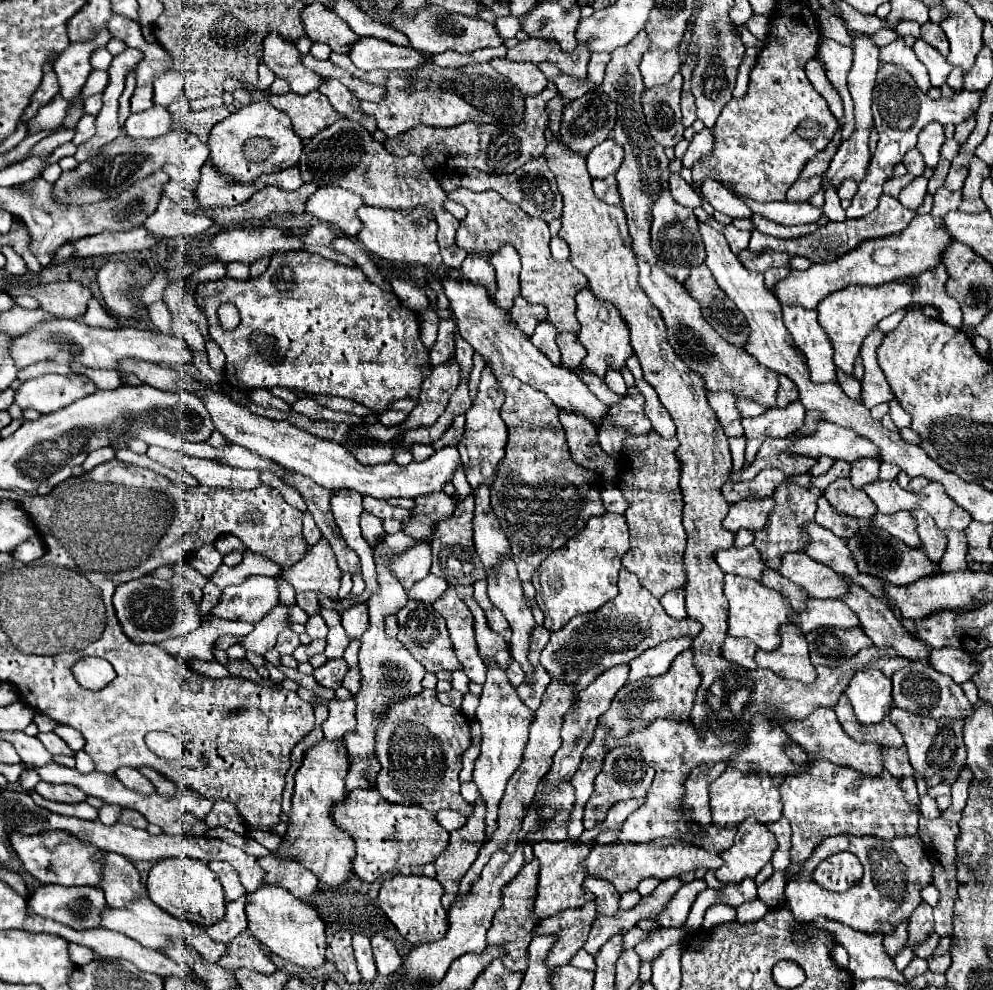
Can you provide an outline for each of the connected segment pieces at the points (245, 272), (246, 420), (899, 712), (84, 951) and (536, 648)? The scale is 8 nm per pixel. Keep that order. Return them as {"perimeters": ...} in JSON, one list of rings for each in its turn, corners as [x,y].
{"perimeters":[[[[227,263],[227,277],[233,279],[247,279],[249,277],[249,265],[247,263]]],[[[205,391],[201,395],[205,401],[205,407],[211,413],[211,419],[215,423],[215,429],[225,435],[233,444],[241,445],[246,449],[251,449],[253,453],[267,457],[275,463],[279,463],[285,469],[293,469],[309,479],[313,479],[317,485],[325,489],[353,489],[361,495],[371,495],[379,499],[391,499],[391,497],[417,497],[433,491],[441,491],[445,481],[453,477],[453,471],[459,461],[459,451],[457,447],[443,447],[435,451],[433,457],[419,461],[419,463],[409,463],[409,465],[399,465],[395,461],[391,463],[379,463],[379,465],[363,465],[359,463],[347,447],[319,439],[303,429],[297,429],[295,425],[287,421],[271,421],[265,417],[258,416],[249,411],[248,408],[239,403],[233,403],[229,397],[213,391]]],[[[893,707],[889,719],[899,727],[899,731],[903,733],[905,745],[907,745],[907,753],[909,753],[909,761],[911,767],[915,769],[915,773],[919,777],[923,777],[927,781],[927,785],[937,785],[937,783],[945,783],[945,785],[953,785],[955,779],[959,777],[963,765],[965,765],[965,745],[963,745],[963,723],[959,719],[951,721],[951,719],[939,719],[935,721],[933,717],[919,717],[917,713],[907,713],[905,709]]],[[[69,943],[69,957],[75,965],[87,965],[95,959],[95,953],[91,953],[91,949],[87,949],[85,945]]],[[[537,625],[535,629],[531,631],[531,649],[529,649],[529,655],[527,655],[527,659],[531,661],[537,677],[539,677],[541,673],[547,673],[547,671],[541,667],[541,663],[539,663],[539,655],[541,655],[541,651],[543,651],[543,647],[547,645],[547,641],[549,641],[549,631],[547,631],[543,625]]]]}

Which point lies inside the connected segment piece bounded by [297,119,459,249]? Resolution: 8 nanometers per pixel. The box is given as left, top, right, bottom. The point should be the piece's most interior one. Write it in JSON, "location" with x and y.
{"location":[344,154]}

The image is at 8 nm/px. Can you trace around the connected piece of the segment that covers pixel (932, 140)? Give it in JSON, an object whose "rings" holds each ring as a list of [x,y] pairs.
{"rings":[[[931,123],[931,125],[927,125],[919,133],[917,149],[923,155],[925,167],[929,167],[929,169],[937,167],[937,163],[939,163],[939,151],[941,151],[943,141],[945,141],[945,129],[939,123]]]}

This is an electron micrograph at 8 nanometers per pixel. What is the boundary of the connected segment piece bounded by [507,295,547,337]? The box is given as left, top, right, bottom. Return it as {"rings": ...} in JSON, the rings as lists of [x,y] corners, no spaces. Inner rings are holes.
{"rings":[[[519,295],[519,297],[515,297],[513,307],[507,311],[507,317],[511,319],[511,323],[519,325],[519,331],[523,331],[527,337],[531,337],[535,327],[539,323],[547,321],[547,309],[543,309],[541,305],[533,305]]]}

